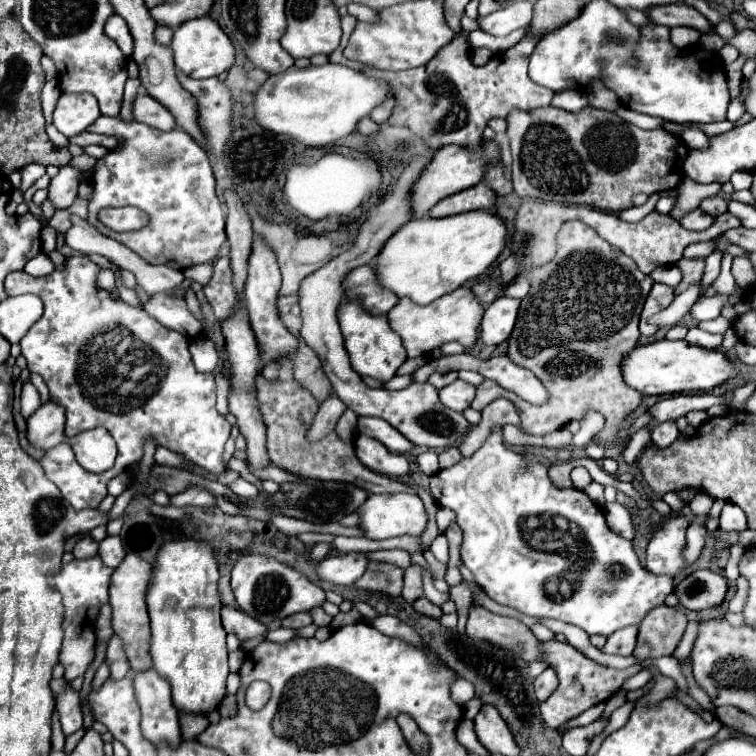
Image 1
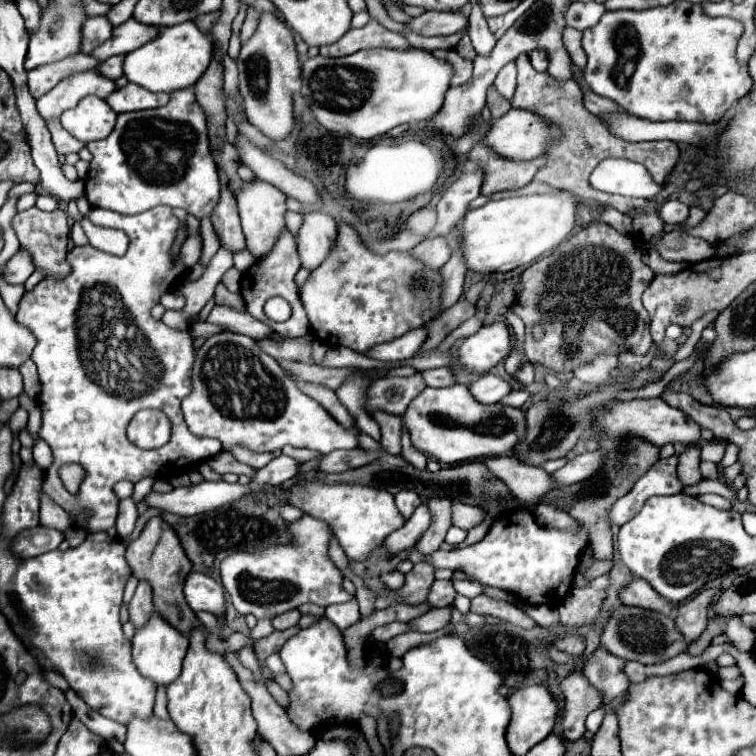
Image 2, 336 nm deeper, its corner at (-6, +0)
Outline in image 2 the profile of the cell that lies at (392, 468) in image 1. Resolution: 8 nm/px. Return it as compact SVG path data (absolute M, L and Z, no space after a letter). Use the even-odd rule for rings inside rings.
M405 489L405 491L399 491L395 495L395 503L397 503L397 509L401 511L401 515L405 519L409 519L411 513L421 505L421 499L419 499L419 495L415 495L415 491Z

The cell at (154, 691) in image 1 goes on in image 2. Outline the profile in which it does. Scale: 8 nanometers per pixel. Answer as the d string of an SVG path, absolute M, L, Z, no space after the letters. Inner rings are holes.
M153 613L149 623L143 629L139 629L139 633L135 633L131 643L133 643L133 663L135 663L137 671L143 677L151 679L157 687L167 687L169 683L175 681L175 677L179 677L181 661L187 653L189 639L183 637L179 631L175 631L169 623L163 623L163 619L159 619L159 615Z

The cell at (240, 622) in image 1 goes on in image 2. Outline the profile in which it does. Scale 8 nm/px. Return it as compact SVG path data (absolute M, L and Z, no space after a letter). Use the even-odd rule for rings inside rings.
M189 573L185 581L185 599L189 607L197 611L207 611L217 617L227 615L227 599L225 599L225 587L217 583L213 577L203 573Z

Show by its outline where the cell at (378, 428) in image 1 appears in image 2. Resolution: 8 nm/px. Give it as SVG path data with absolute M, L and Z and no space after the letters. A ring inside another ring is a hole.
M221 331L211 335L203 347L197 349L195 365L193 365L193 393L183 399L183 415L191 433L201 437L215 437L221 441L223 451L233 445L243 445L255 453L283 449L285 445L305 447L319 451L323 455L335 449L351 449L359 445L359 427L343 427L337 423L327 411L311 397L307 397L293 379L285 375L271 355L267 355L255 339L231 331Z

